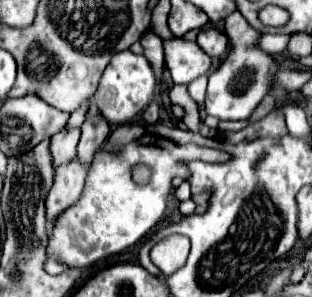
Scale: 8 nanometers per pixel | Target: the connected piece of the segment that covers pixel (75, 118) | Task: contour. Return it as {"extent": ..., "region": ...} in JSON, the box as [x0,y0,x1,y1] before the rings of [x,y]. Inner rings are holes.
{"extent":[66,101,89,128],"region":[[[85,101],[82,105],[81,109],[78,109],[71,113],[71,117],[66,125],[66,128],[81,128],[85,120],[85,113],[87,111],[87,107],[89,106],[89,101]]]}

